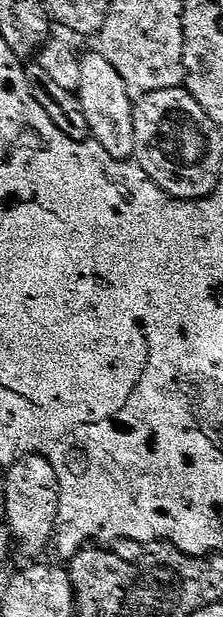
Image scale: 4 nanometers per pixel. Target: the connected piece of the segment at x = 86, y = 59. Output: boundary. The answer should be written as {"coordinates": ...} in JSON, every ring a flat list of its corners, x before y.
{"coordinates":[[94,50,86,55,83,53,79,61,80,80,76,98,83,111,83,123,90,130,89,135,105,148,125,150,127,146,132,144,134,118,132,115,133,101,126,84,99,51]]}

